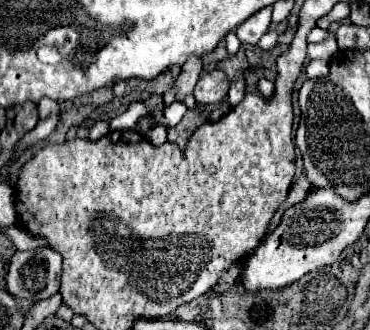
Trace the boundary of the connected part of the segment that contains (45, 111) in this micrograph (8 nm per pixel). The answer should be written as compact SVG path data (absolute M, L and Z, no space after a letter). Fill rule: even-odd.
M43 98L41 102L39 102L39 118L43 120L43 118L49 118L49 116L53 116L53 114L57 114L59 112L59 104L55 102L55 100L49 100L49 98Z

